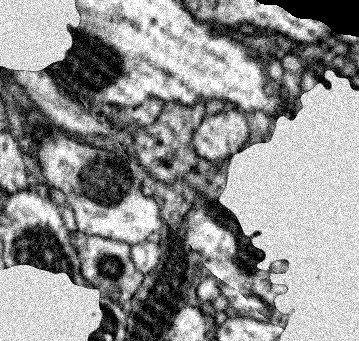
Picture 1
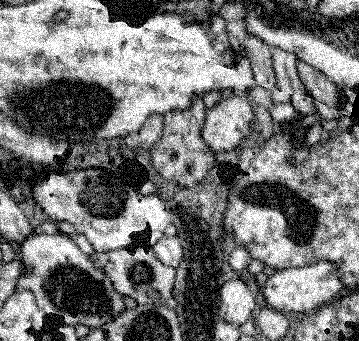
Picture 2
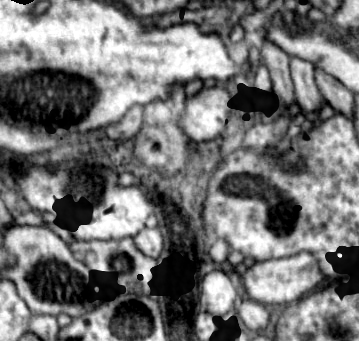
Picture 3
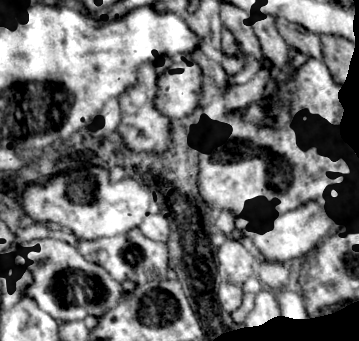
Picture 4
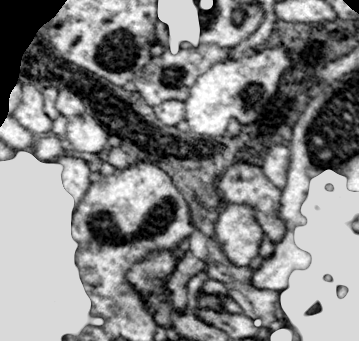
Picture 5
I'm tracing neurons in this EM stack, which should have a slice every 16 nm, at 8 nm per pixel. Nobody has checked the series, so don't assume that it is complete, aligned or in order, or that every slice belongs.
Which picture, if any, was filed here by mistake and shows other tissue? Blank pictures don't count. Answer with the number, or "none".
none

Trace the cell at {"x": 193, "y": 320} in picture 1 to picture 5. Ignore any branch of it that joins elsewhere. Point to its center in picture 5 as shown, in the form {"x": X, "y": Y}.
{"x": 83, "y": 134}

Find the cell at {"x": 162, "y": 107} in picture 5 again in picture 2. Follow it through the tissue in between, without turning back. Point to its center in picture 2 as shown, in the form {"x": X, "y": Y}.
{"x": 170, "y": 250}

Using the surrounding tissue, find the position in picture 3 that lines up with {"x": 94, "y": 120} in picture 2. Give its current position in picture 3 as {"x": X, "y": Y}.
{"x": 75, "y": 111}

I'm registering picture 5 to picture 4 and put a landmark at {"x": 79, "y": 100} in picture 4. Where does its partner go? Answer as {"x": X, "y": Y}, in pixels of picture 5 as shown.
{"x": 309, "y": 165}

